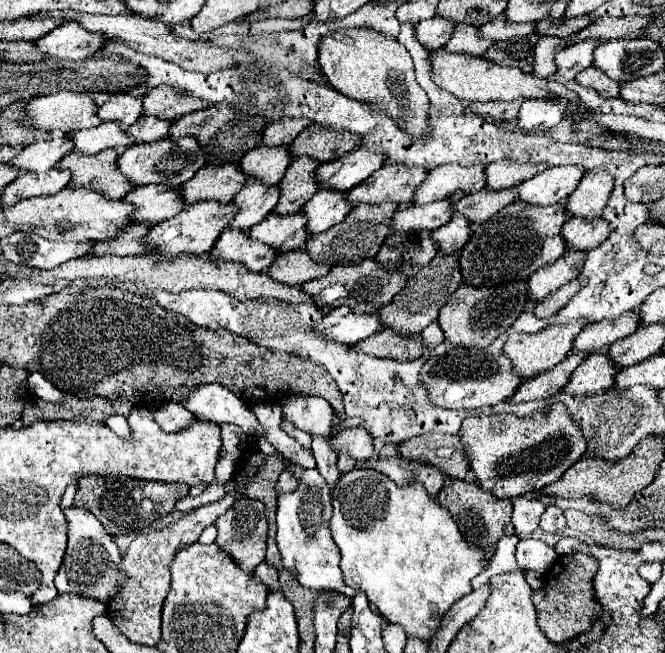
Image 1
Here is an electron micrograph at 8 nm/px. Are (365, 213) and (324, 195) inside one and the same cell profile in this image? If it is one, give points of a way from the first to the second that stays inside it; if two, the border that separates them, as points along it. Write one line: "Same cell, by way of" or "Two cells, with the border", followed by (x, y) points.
Two cells, with the border (309, 236), (325, 232), (328, 228), (343, 222), (352, 211), (353, 205)

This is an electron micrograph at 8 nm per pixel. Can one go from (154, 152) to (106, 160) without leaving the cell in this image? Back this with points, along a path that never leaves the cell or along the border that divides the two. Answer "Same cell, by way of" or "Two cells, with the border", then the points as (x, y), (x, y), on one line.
Two cells, with the border (119, 156), (117, 161), (119, 171), (124, 176), (127, 176), (128, 180), (131, 180), (135, 184), (135, 186)

